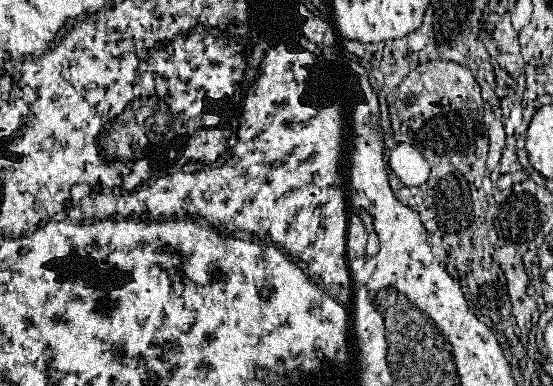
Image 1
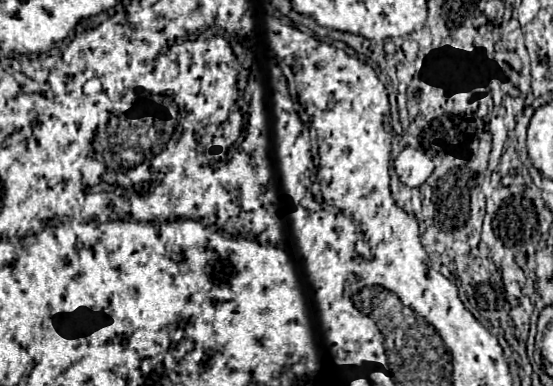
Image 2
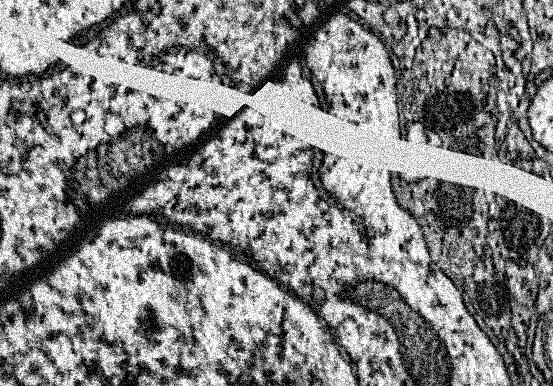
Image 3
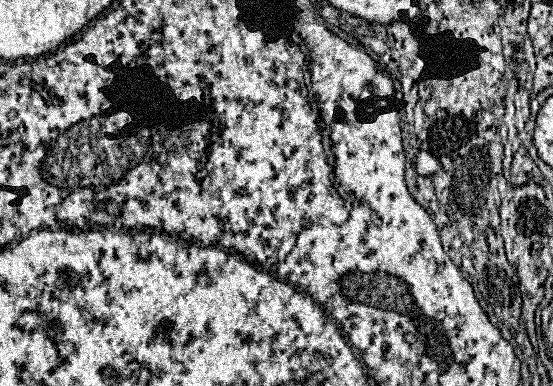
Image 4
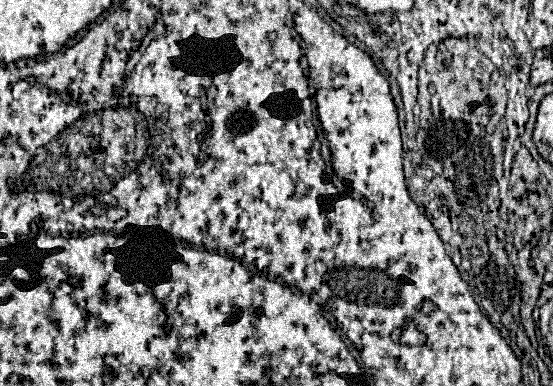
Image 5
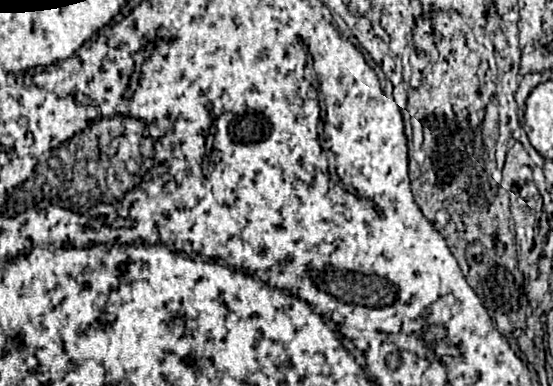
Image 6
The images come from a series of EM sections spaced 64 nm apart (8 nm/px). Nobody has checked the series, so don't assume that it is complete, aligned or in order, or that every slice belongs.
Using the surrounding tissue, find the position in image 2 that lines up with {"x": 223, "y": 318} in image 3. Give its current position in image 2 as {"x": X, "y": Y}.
{"x": 257, "y": 314}

